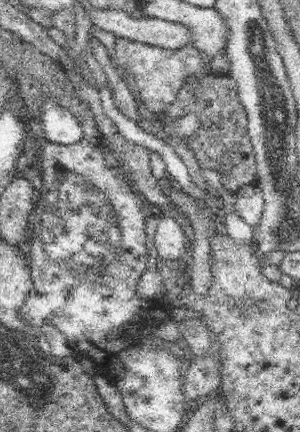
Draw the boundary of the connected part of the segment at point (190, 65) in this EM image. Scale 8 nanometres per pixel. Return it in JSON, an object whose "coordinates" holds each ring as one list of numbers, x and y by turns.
{"coordinates":[[117,38,115,45,115,66,120,72,133,76,144,104,143,110,149,110,149,116,156,117,167,110,177,101,181,87,187,78,199,74,206,69,206,59,193,46,186,46,179,50,164,49,147,43,131,41,126,38]]}

